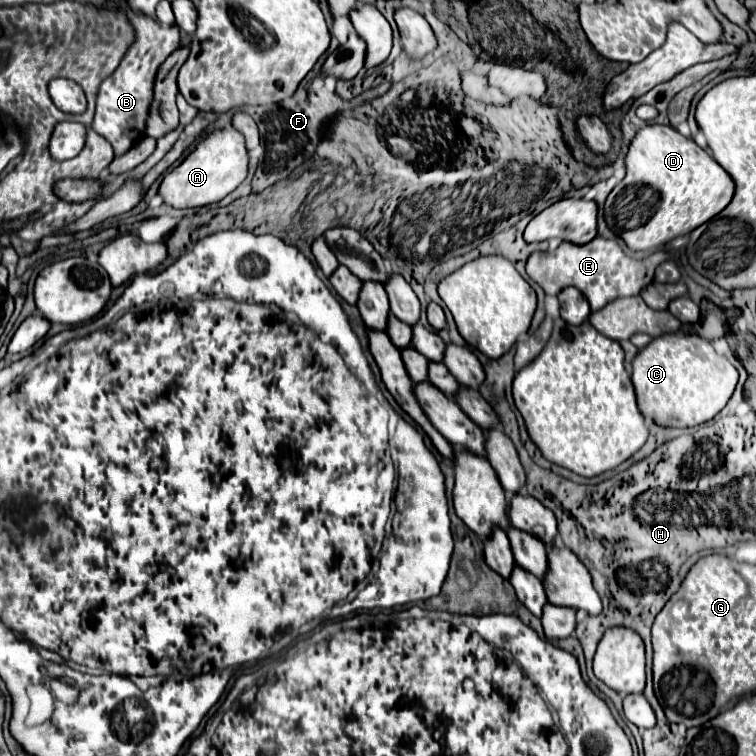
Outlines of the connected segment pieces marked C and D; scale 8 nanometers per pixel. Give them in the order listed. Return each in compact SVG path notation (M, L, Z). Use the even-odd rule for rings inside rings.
M672 333L672 335L662 335L658 339L652 339L634 357L631 381L636 389L638 409L646 419L652 419L660 427L694 427L710 421L716 413L720 413L720 409L724 409L738 383L738 371L726 357L720 357L714 351L710 341L698 335Z
M646 125L630 143L626 177L608 195L604 219L632 251L656 249L716 217L734 195L732 177L670 125Z

